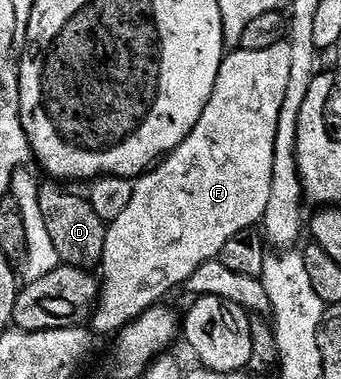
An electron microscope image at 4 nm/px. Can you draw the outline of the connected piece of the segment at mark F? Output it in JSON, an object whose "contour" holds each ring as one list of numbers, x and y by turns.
{"contour":[[285,41,278,45,270,45,270,49,258,49,246,51,233,50,225,54,222,65,218,69,218,81,214,85,214,93,194,129,173,151,168,152,163,160,151,168,147,173,135,180,133,197,130,205,119,214,118,219,108,224,106,233,106,249,104,250,104,262,102,264,102,282,100,284,100,301,96,304,96,310,92,313,90,327,93,332,111,336,124,330,128,324,134,322,143,311,149,311,161,302,163,295,171,293,175,287,183,288,188,278,202,265,219,260,226,241,230,241,235,235,242,235,253,230,252,227,261,222,266,213,266,205,270,202,270,187,274,177,274,147,278,137,278,117,282,113,282,103,286,101,286,85,290,82,290,49,291,42]]}

